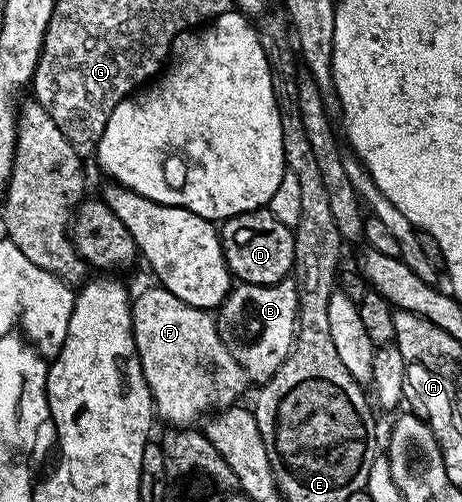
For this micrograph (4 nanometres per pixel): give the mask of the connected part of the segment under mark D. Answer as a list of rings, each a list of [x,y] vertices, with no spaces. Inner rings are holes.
[[[261,208],[251,210],[250,212],[242,212],[234,214],[223,219],[224,226],[219,227],[220,243],[222,244],[222,252],[224,259],[228,265],[233,279],[240,282],[249,282],[250,284],[258,284],[259,286],[269,286],[270,284],[278,284],[285,281],[293,273],[294,270],[294,236],[292,235],[293,227],[282,224],[282,220],[278,220],[278,216],[274,216],[271,209]]]

